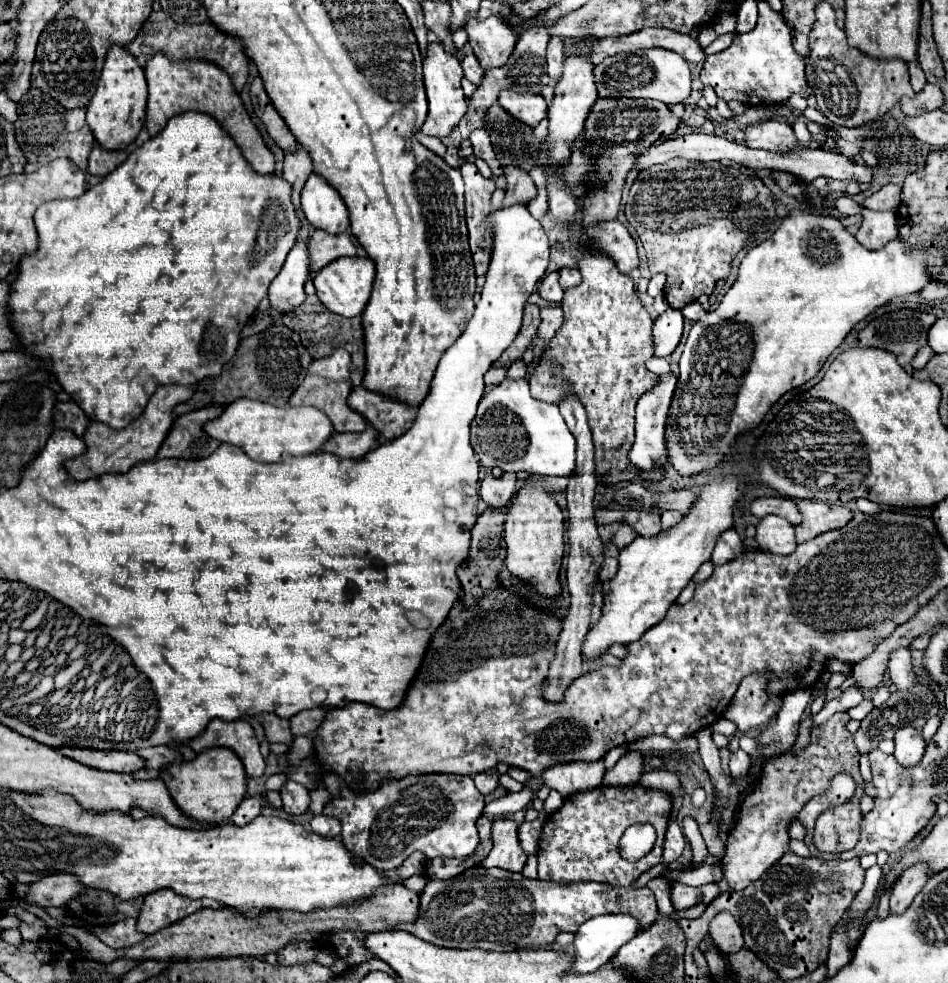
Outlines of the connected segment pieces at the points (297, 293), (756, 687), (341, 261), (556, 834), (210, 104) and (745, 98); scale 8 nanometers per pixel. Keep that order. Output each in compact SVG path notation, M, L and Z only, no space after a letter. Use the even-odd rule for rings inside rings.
M302 240L294 244L286 258L286 264L270 284L270 310L290 312L290 308L300 306L300 302L306 298L304 284L310 276L308 240Z
M748 676L740 682L724 718L732 720L740 734L746 734L754 728L766 728L780 704L782 700L768 700L764 696L764 676Z
M360 256L338 258L338 260L330 262L328 266L324 266L322 270L318 270L312 282L316 286L316 296L330 312L352 318L352 316L362 314L362 310L370 298L370 290L372 290L372 282L374 282L374 262L370 258L360 258Z
M642 786L630 788L594 788L578 792L566 798L564 806L546 818L538 846L538 878L558 884L568 882L606 882L612 886L630 886L642 872L656 866L662 860L664 832L670 820L672 802L664 792L646 790ZM648 822L656 828L658 840L650 854L638 862L622 860L618 852L618 840L632 824Z
M156 52L146 62L146 80L148 80L148 110L146 110L146 128L150 136L156 136L172 116L178 116L188 110L212 112L212 116L222 124L222 128L240 144L244 158L258 174L274 172L274 156L264 144L258 128L248 116L238 92L232 86L228 74L210 64L208 60L170 60L164 52Z
M758 2L758 24L748 34L738 34L730 48L706 56L700 72L702 84L714 88L718 98L730 102L738 100L744 106L776 106L786 102L792 94L808 98L812 88L804 76L804 58L792 48L792 32L784 18L774 12L766 2Z

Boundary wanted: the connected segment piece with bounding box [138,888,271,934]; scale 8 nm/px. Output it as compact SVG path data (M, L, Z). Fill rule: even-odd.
M164 888L164 890L156 890L156 892L152 892L152 894L148 894L148 896L146 896L146 898L144 898L144 906L142 906L142 912L140 912L140 918L138 918L138 930L140 930L140 932L144 932L144 934L154 934L154 932L158 932L158 930L162 930L162 928L166 928L166 926L168 926L168 924L174 924L174 922L178 922L178 920L182 920L182 918L184 918L184 916L188 916L188 914L192 914L192 912L196 912L196 910L202 910L202 908L212 908L212 910L220 910L220 908L228 908L234 912L240 912L246 918L254 918L262 913L265 913L265 912L271 910L271 909L253 909L250 911L241 912L241 911L238 911L238 910L231 908L231 907L222 906L222 904L218 904L218 902L216 902L216 900L190 900L190 898L186 898L186 896L180 896L180 894L176 894L176 892L174 892L174 890L170 890L170 888Z

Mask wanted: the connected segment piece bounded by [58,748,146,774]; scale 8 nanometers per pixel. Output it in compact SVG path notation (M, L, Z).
M60 748L58 752L80 764L86 764L96 770L106 770L106 772L134 774L146 766L146 760L134 752L92 752L92 750L80 750L80 748L76 748L76 750Z

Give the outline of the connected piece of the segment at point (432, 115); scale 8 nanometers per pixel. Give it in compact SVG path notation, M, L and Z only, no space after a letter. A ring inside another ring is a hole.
M442 40L428 44L428 52L424 58L424 86L426 86L426 96L428 96L428 118L422 126L424 134L444 138L452 132L452 128L466 114L466 110L468 110L466 108L466 96L464 96L462 86L460 86L462 76L464 74L460 68L460 60L444 50Z

